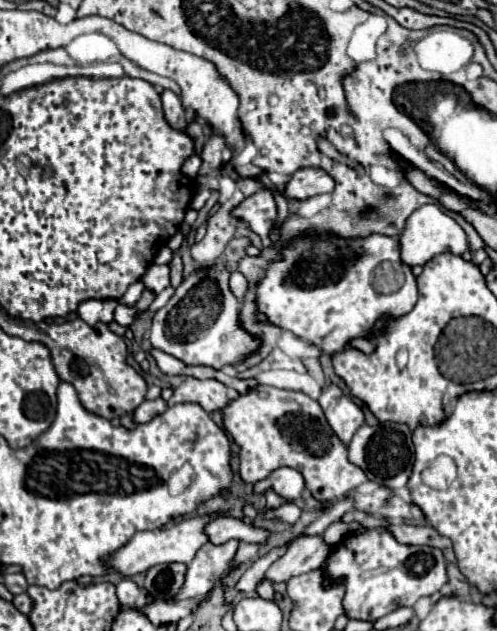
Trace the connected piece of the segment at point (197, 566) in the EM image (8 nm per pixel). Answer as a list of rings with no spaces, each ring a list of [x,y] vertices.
[[[227,540],[225,544],[203,544],[199,552],[195,554],[193,562],[187,566],[187,576],[183,582],[183,592],[179,596],[173,596],[171,600],[181,598],[193,598],[193,596],[205,596],[213,590],[211,576],[221,580],[225,576],[225,570],[229,562],[233,560],[237,550],[237,540]]]

